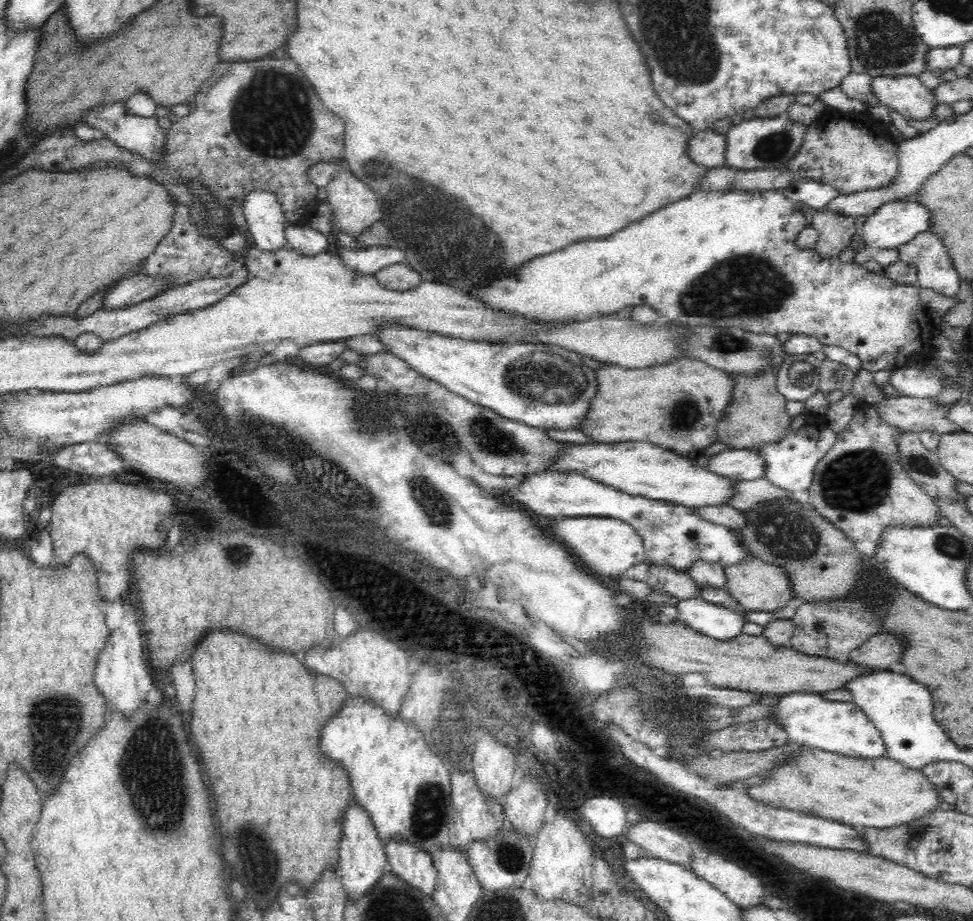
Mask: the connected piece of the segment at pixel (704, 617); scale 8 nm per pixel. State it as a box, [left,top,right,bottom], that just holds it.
[675,599,744,643]

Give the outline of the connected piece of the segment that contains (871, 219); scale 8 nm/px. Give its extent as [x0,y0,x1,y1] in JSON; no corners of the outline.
[861,200,934,248]

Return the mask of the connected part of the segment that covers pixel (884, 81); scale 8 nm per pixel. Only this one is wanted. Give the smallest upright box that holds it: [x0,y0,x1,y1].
[871,75,939,120]

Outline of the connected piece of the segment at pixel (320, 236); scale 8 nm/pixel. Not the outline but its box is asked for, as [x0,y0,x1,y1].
[285,224,333,256]

